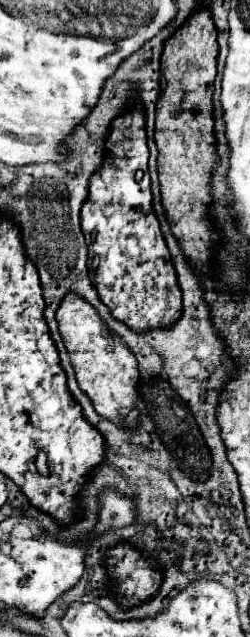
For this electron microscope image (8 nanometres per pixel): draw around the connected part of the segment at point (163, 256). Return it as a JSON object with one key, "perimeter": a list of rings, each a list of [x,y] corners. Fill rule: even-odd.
{"perimeter":[[[141,107],[113,119],[105,147],[107,157],[103,161],[103,167],[91,177],[89,199],[81,209],[81,229],[89,245],[89,279],[93,279],[93,287],[97,289],[99,299],[109,307],[111,315],[117,321],[125,323],[137,333],[167,329],[181,317],[181,289],[177,285],[173,261],[151,205],[151,183],[147,169],[149,147],[145,135],[145,113],[141,111]]]}

